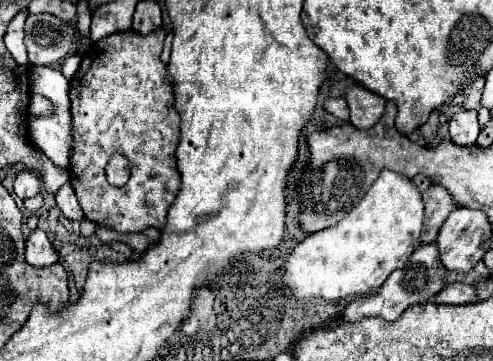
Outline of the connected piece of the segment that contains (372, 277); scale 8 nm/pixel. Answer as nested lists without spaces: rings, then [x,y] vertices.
[[[383,170],[361,202],[339,224],[313,232],[291,248],[283,262],[281,284],[291,290],[297,302],[371,294],[393,270],[403,268],[419,246],[421,222],[423,200],[417,186],[397,172]]]

